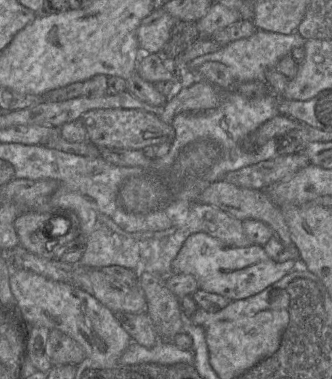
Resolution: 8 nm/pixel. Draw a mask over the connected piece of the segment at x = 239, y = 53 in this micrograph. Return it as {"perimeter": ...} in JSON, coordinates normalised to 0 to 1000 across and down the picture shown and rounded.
{"perimeter":[[[774,77],[774,82],[753,98],[699,108],[663,129],[596,148],[566,166],[566,177],[584,201],[584,216],[617,208],[596,179],[623,161],[654,161],[681,172],[705,211],[708,237],[711,222],[780,214],[801,219],[804,187],[831,177],[837,164],[858,145],[870,145],[877,132],[889,124],[916,121],[919,103],[889,82],[873,90],[828,87],[804,79]]]}

